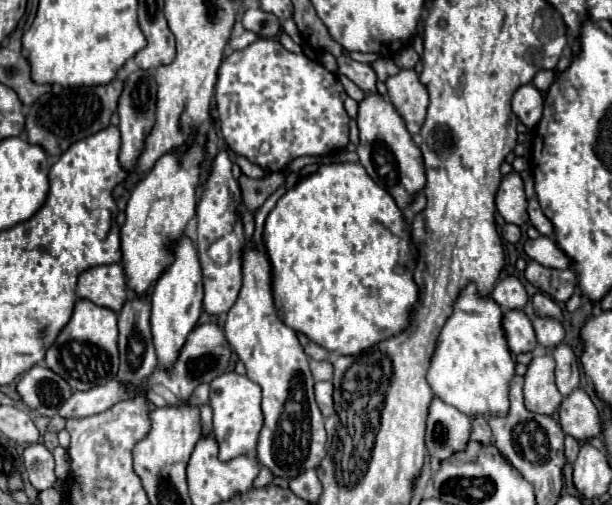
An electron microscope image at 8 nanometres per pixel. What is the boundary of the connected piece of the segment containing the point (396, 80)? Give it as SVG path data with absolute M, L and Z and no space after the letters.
M400 70L386 80L388 98L400 112L410 134L418 134L428 112L428 90L414 70Z

